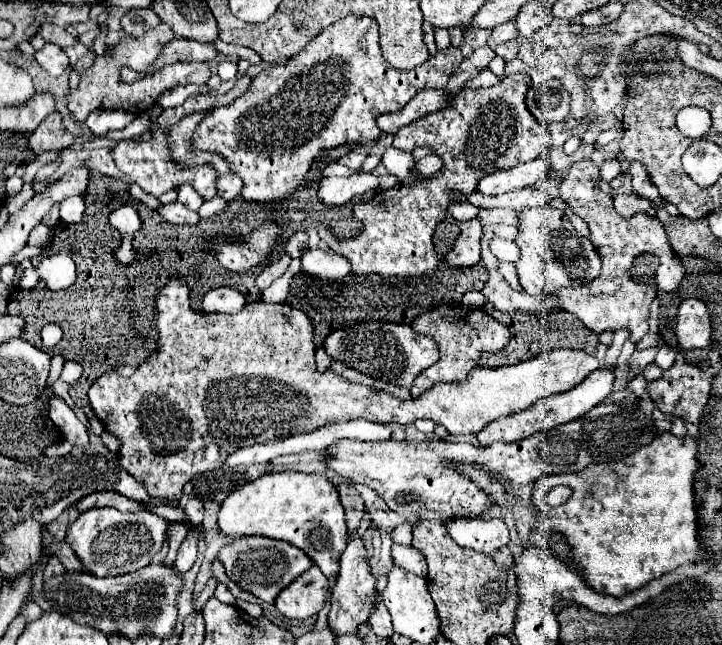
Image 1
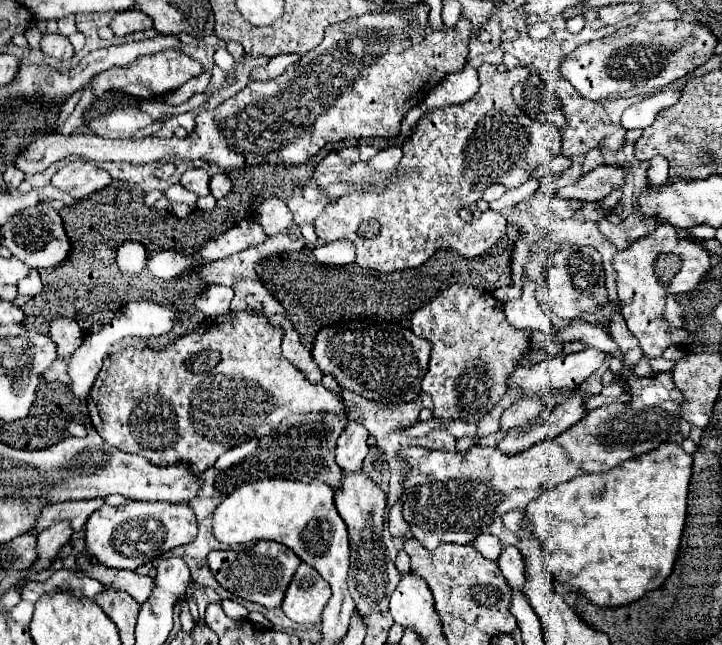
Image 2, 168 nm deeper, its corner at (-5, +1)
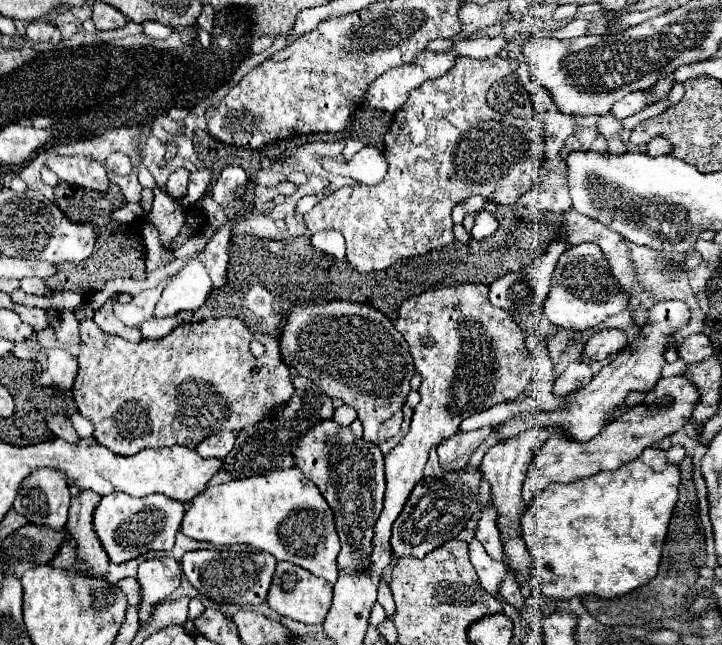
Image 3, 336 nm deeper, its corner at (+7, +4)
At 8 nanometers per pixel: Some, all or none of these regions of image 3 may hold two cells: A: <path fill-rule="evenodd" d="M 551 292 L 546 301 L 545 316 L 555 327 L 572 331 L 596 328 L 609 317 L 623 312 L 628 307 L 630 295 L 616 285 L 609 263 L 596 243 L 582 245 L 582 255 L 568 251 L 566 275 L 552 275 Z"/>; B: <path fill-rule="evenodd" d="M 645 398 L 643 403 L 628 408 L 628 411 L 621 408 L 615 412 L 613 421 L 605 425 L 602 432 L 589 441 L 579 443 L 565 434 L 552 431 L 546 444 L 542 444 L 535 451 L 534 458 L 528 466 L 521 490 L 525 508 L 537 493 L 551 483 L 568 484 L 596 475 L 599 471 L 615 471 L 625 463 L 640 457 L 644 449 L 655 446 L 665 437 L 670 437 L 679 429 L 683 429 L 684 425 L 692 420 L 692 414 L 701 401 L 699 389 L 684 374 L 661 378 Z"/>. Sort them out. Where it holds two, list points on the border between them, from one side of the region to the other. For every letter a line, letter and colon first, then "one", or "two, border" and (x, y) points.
A: one
B: one

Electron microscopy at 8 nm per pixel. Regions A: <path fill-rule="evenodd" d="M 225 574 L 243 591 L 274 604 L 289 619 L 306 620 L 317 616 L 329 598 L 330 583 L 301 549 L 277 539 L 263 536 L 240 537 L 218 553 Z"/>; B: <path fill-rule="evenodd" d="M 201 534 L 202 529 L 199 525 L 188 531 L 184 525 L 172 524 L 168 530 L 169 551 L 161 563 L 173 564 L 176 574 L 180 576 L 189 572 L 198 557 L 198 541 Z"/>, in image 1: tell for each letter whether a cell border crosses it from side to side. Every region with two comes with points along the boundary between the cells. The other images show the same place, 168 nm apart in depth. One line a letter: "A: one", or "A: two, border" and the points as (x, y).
A: two, border (313, 565), (293, 579), (275, 597), (274, 603)
B: two, border (188, 531), (179, 545), (172, 563)

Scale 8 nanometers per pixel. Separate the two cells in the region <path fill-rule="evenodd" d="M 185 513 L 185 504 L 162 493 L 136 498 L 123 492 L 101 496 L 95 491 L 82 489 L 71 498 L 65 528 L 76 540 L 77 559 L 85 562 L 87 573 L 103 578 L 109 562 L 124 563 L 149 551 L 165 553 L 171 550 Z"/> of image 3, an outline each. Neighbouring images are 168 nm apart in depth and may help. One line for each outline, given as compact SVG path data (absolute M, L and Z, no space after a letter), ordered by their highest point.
M82 489L71 498L65 528L77 543L77 559L85 562L87 573L103 578L109 568L109 557L93 526L93 514L102 499L101 495Z
M112 492L102 496L93 514L93 526L109 562L118 564L136 559L149 551L165 553L171 550L185 513L185 504L162 493L136 498L128 493Z

